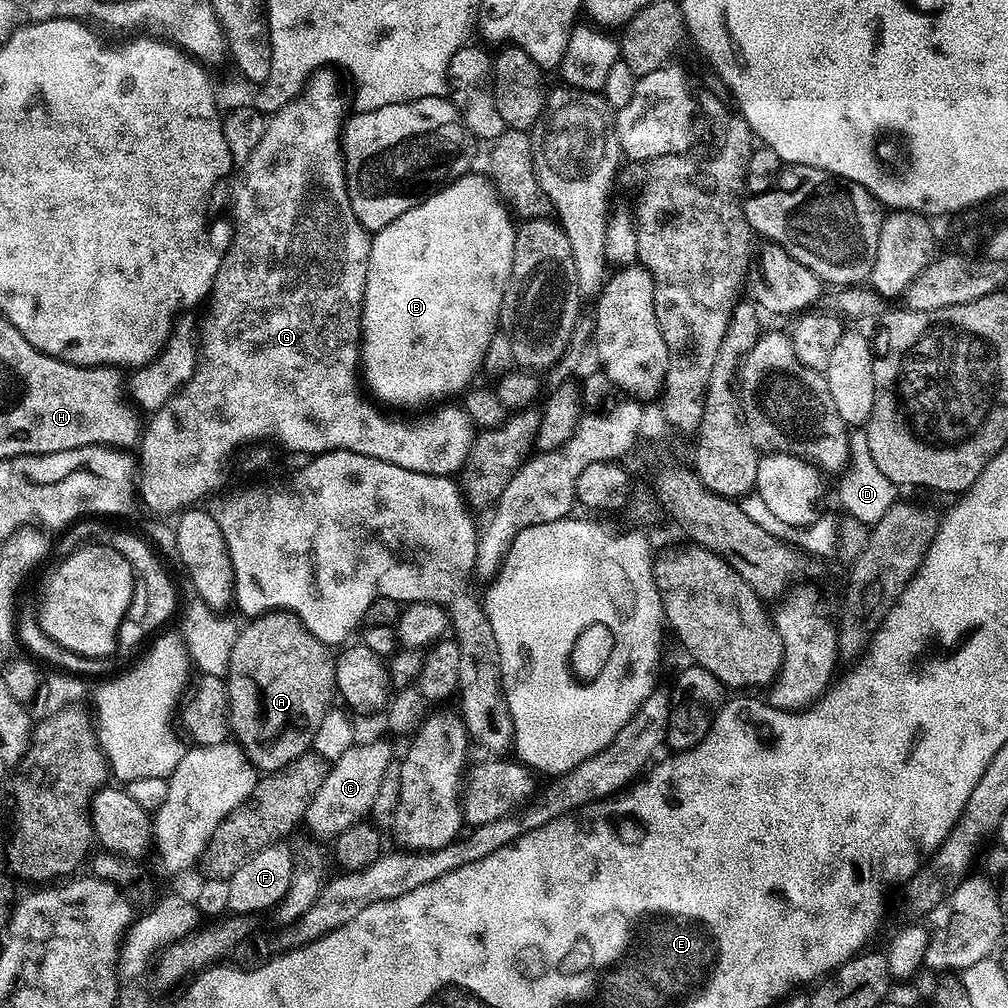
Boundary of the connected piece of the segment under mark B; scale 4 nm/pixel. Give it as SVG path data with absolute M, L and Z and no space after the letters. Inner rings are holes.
M487 175L459 176L457 180L439 188L432 196L427 196L418 206L406 210L390 226L386 226L381 232L372 236L372 249L368 260L368 273L366 274L366 286L364 287L364 318L362 321L362 376L367 387L372 387L371 395L381 401L389 400L392 404L422 404L426 400L440 402L452 395L463 393L473 383L472 380L484 366L486 346L490 346L490 338L498 330L500 322L500 307L504 301L504 291L508 289L510 270L514 262L514 238L516 237L517 225L512 224L513 217L500 193L496 191L495 184Z

